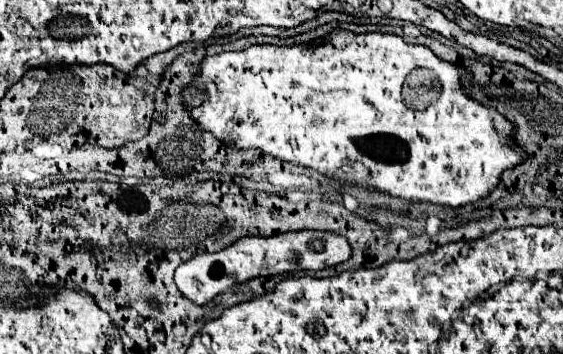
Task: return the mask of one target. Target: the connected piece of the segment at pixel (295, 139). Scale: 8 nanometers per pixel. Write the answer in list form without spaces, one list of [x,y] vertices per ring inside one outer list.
[[[336,30],[336,32],[332,32],[332,34],[324,40],[324,44],[315,43],[312,44],[312,46],[302,44],[302,46],[290,46],[290,48],[286,48],[286,46],[250,46],[250,48],[242,50],[242,52],[224,52],[224,54],[216,54],[216,56],[204,58],[204,62],[200,64],[200,74],[198,74],[196,80],[194,80],[192,90],[186,92],[186,106],[192,108],[192,118],[194,118],[204,130],[212,132],[218,140],[222,140],[224,146],[228,146],[228,148],[238,148],[238,150],[240,150],[240,148],[244,148],[244,150],[246,150],[246,148],[256,148],[256,150],[260,150],[260,152],[264,152],[264,154],[274,156],[274,158],[288,160],[288,162],[292,162],[292,164],[300,164],[300,166],[306,166],[306,168],[314,168],[314,170],[318,170],[318,172],[322,172],[322,174],[326,174],[326,176],[332,176],[332,178],[340,180],[340,182],[352,182],[352,184],[362,184],[362,186],[388,186],[388,192],[390,192],[392,196],[402,196],[402,198],[408,198],[408,200],[424,200],[424,202],[434,202],[434,204],[444,204],[444,206],[454,206],[454,208],[456,208],[456,206],[464,206],[464,204],[468,204],[468,202],[476,202],[476,200],[488,196],[488,194],[498,186],[502,172],[508,170],[508,168],[512,168],[512,166],[516,166],[518,162],[522,162],[522,160],[526,158],[526,152],[524,152],[522,148],[518,148],[518,146],[514,144],[514,140],[512,140],[514,126],[512,126],[506,118],[502,118],[502,114],[498,114],[496,108],[486,108],[486,106],[482,106],[482,104],[470,100],[470,98],[462,92],[462,88],[460,88],[460,84],[458,84],[460,72],[462,72],[460,66],[452,66],[452,64],[440,60],[430,48],[408,44],[408,42],[404,42],[404,40],[402,40],[400,36],[396,36],[396,34],[352,34],[352,32]]]

